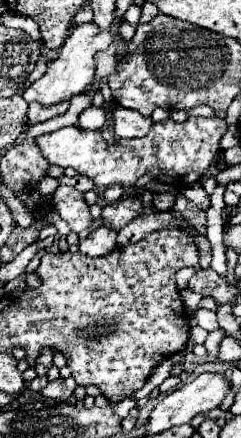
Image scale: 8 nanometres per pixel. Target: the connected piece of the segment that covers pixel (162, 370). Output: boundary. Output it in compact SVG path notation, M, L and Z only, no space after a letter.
M166 358L166 360L162 360L162 362L154 368L154 372L152 372L152 376L148 378L148 382L144 384L144 388L140 388L138 392L134 392L130 398L136 398L136 400L148 398L148 394L150 394L154 388L158 388L170 374L172 374L172 360Z

